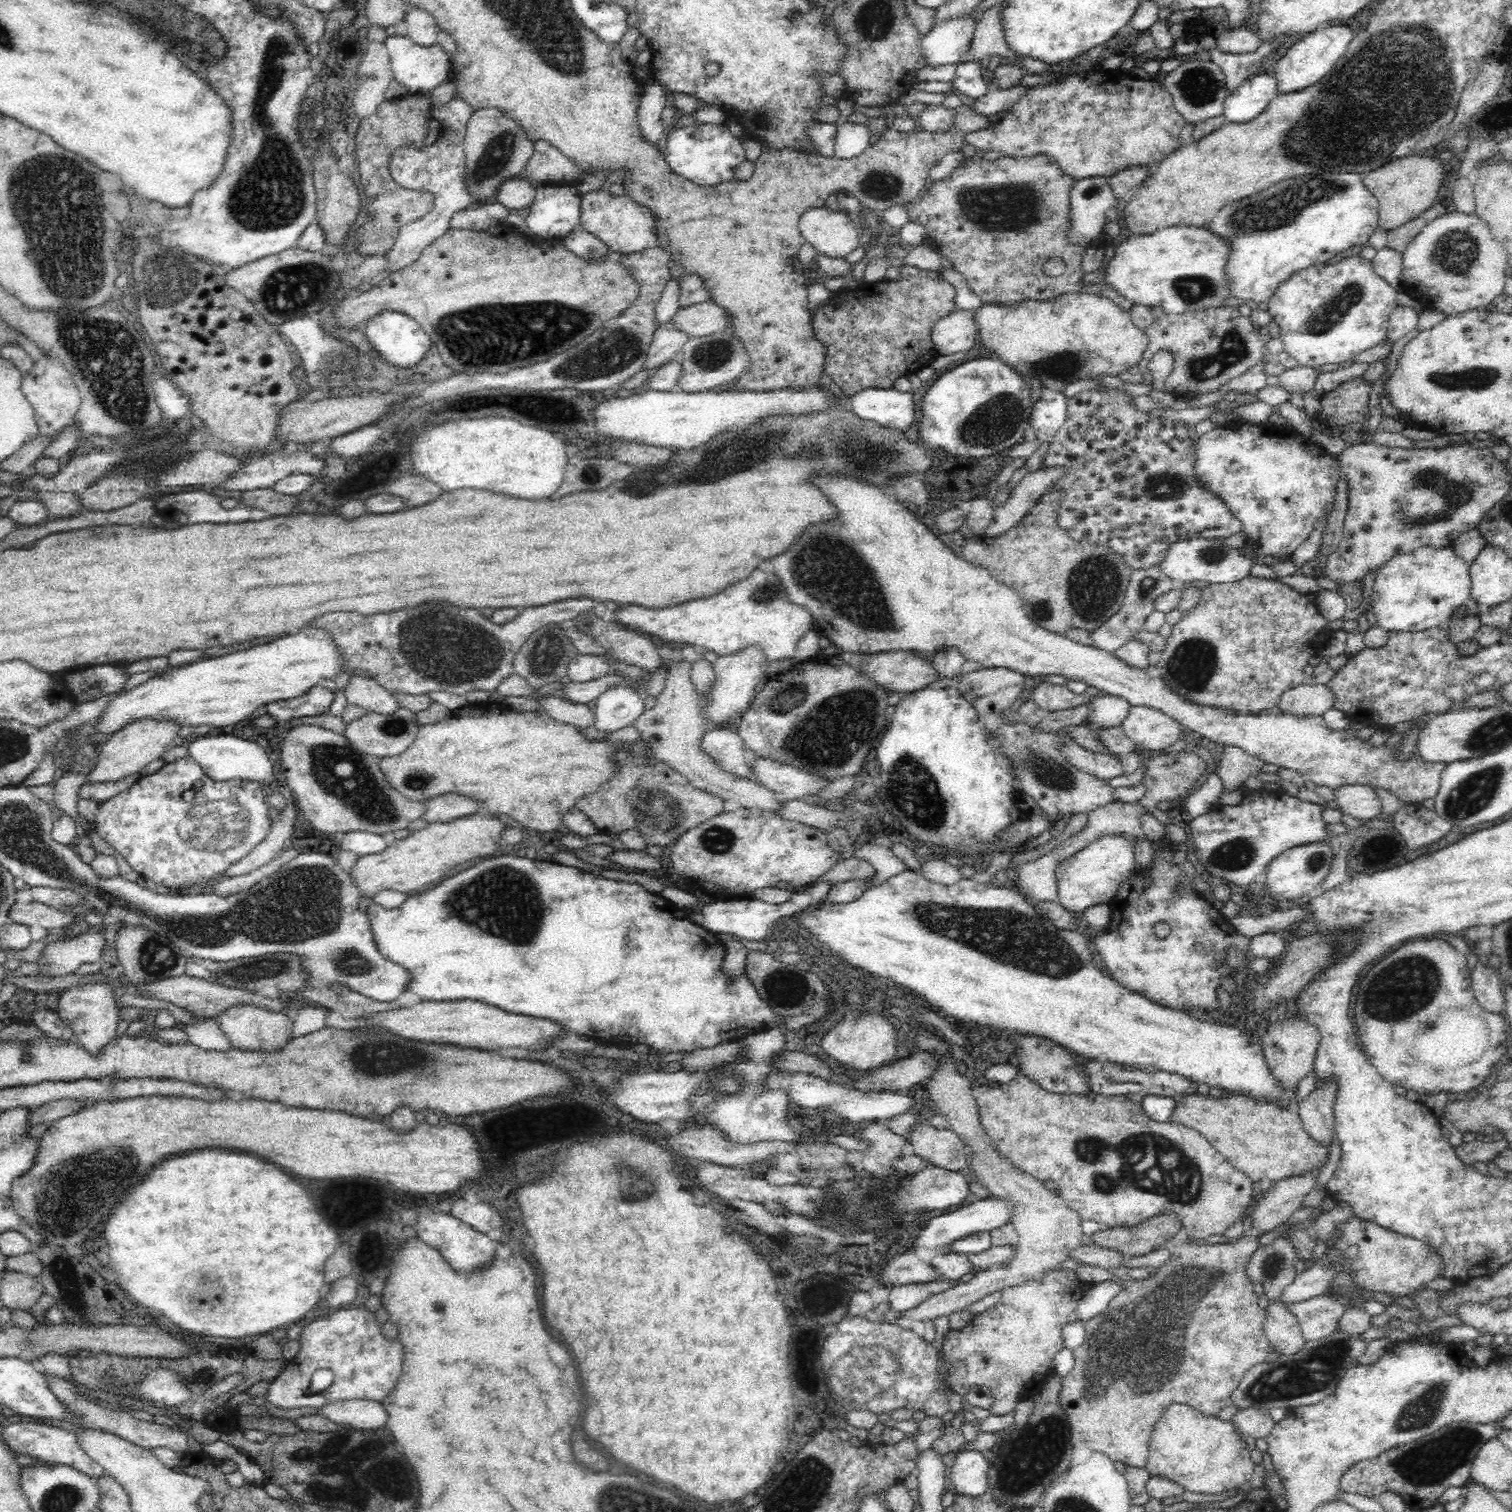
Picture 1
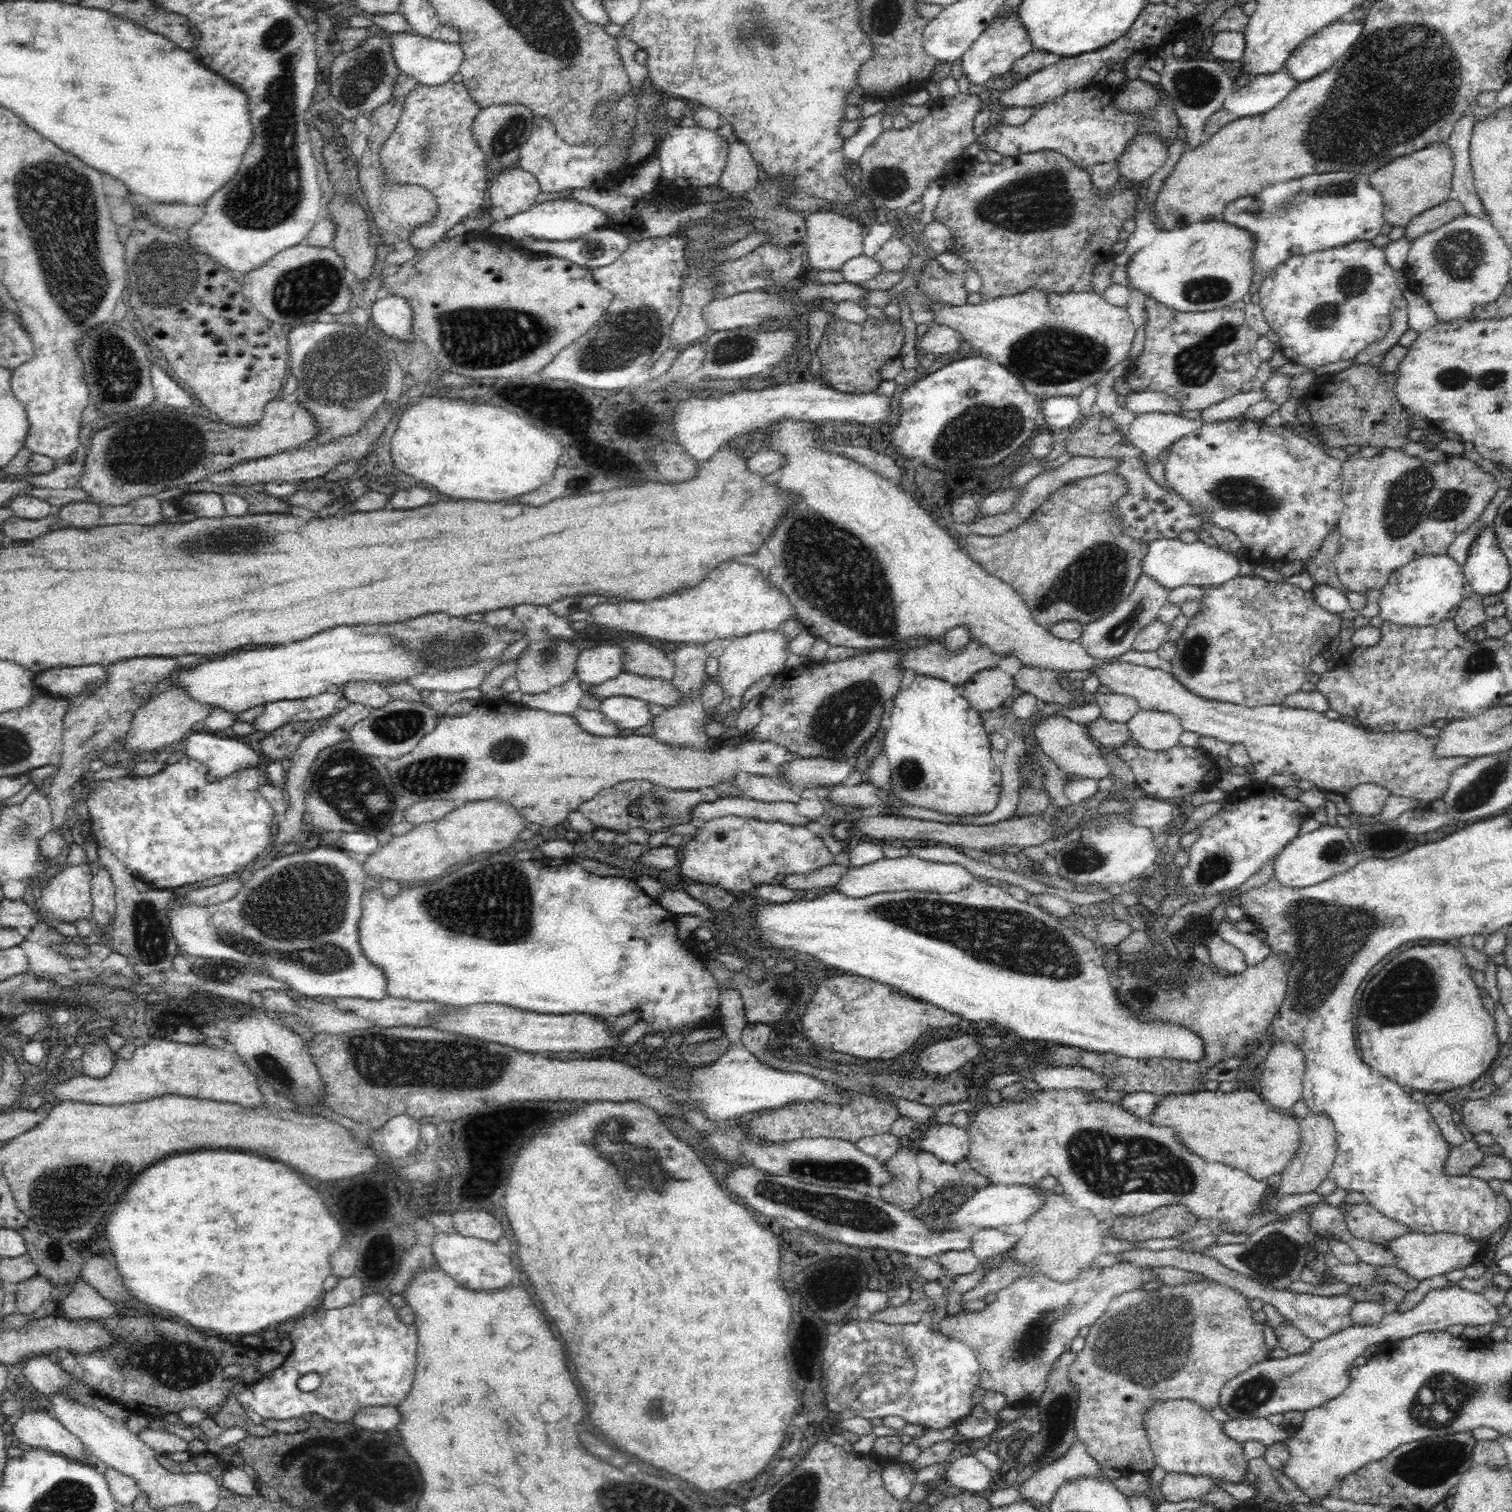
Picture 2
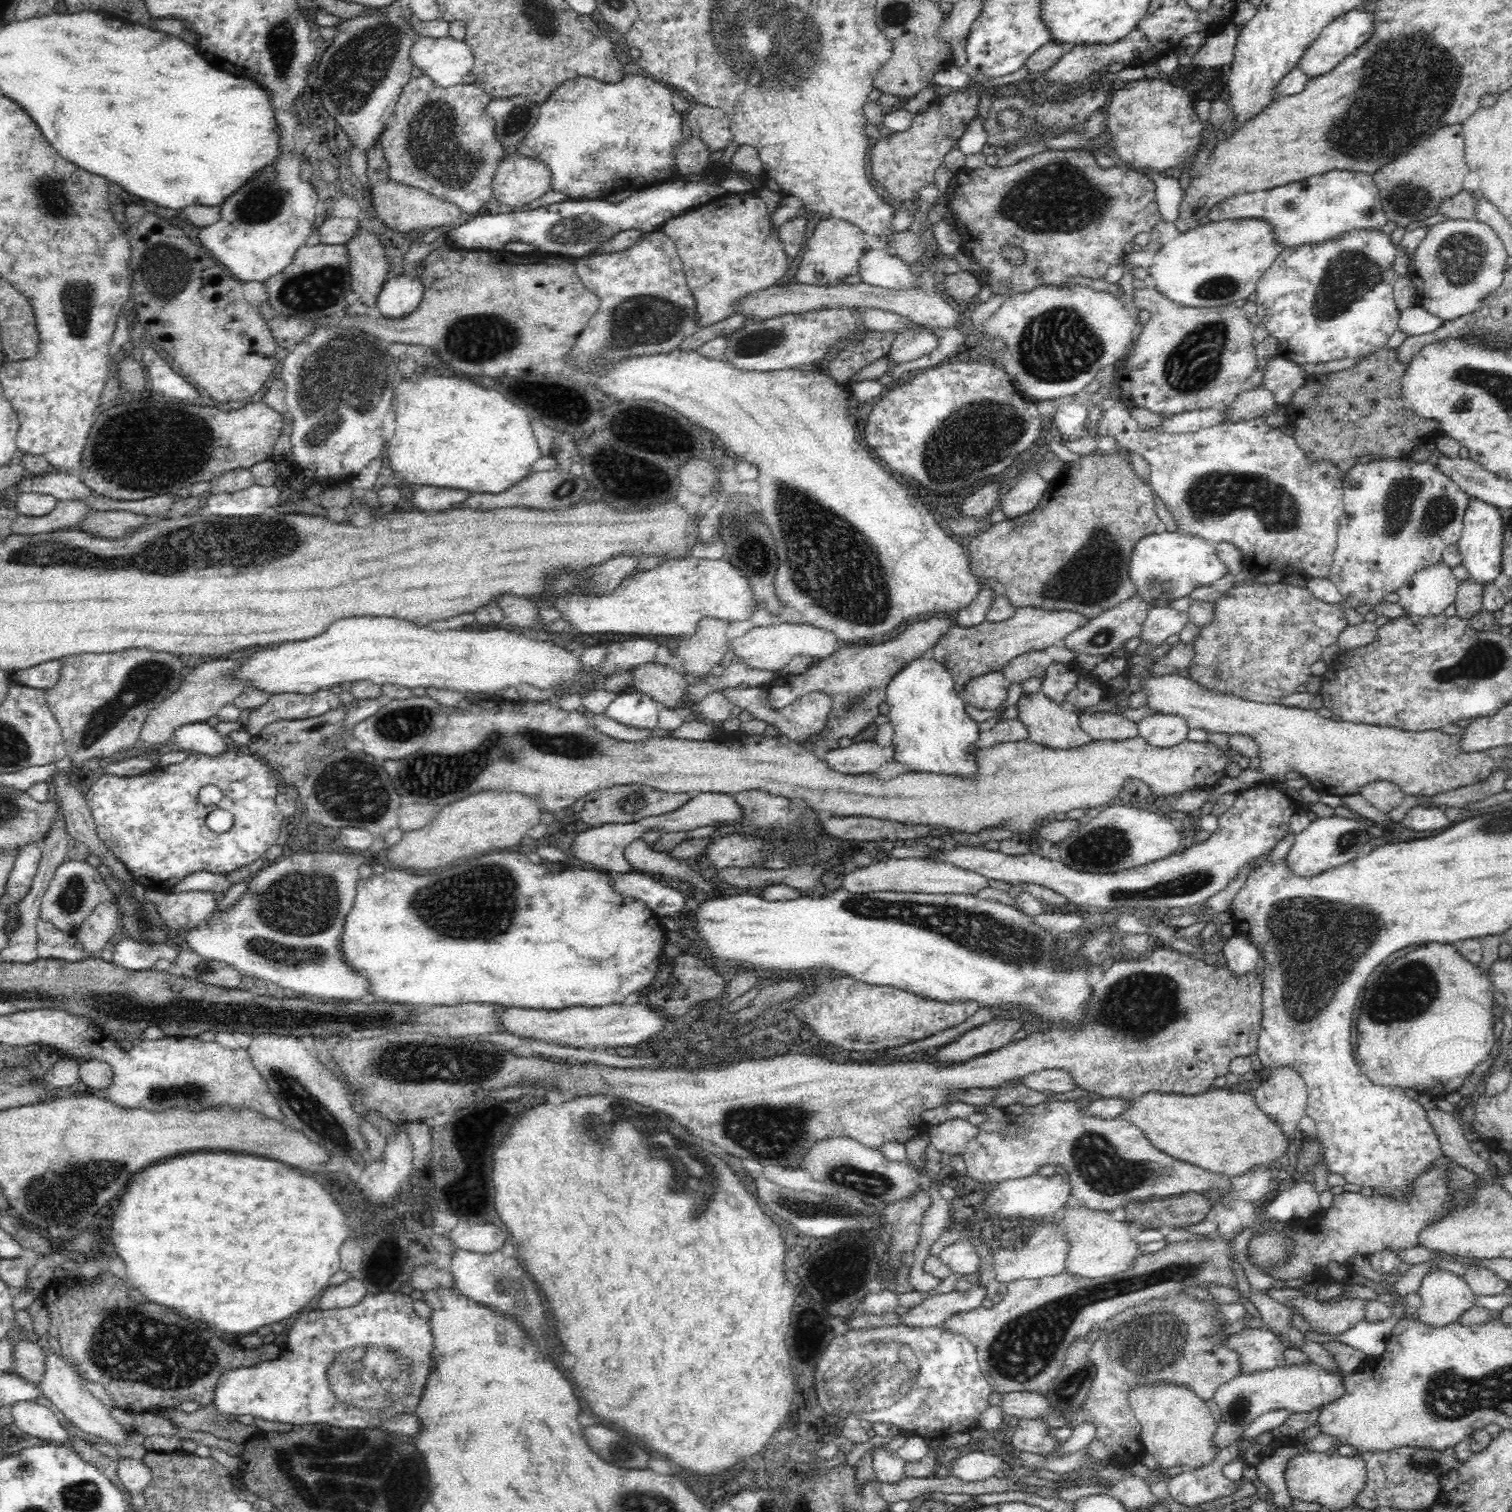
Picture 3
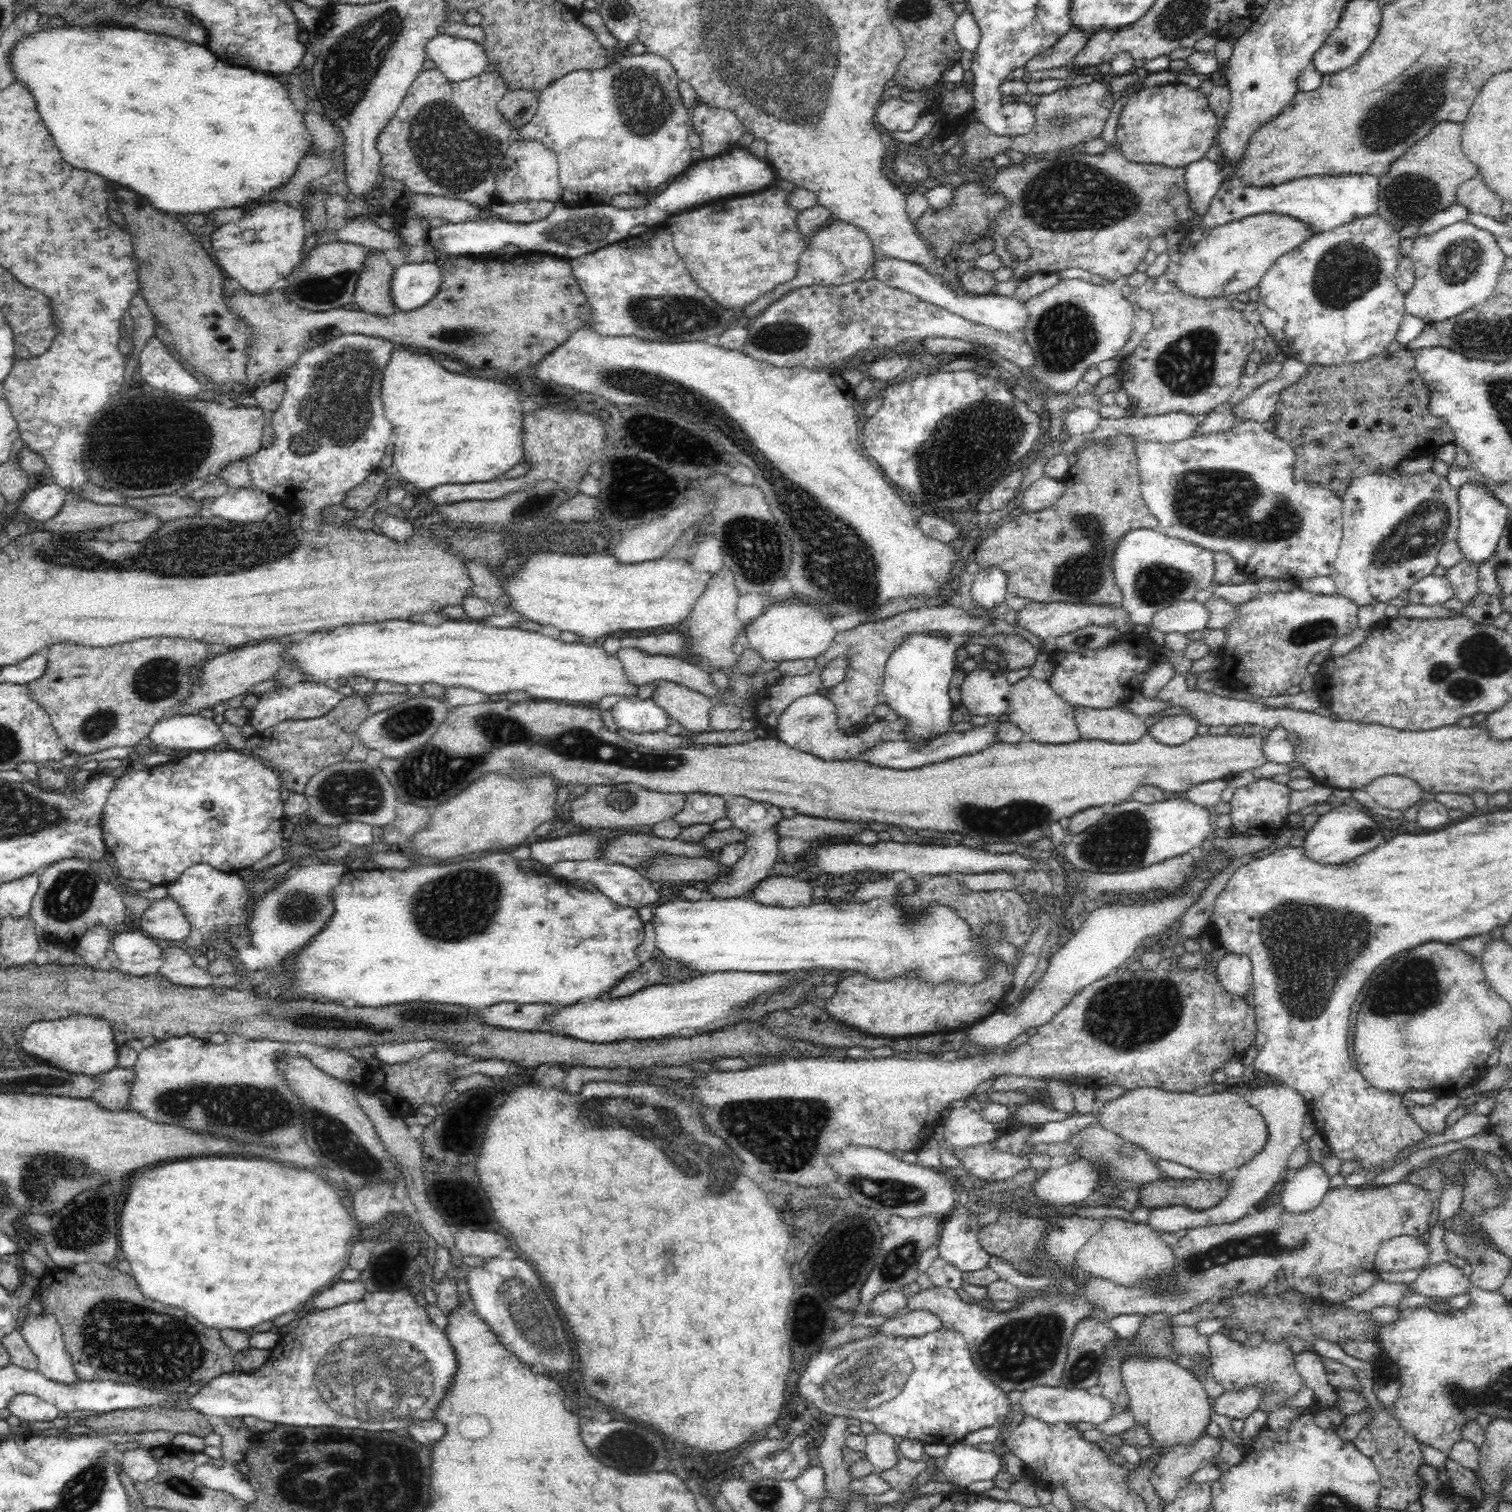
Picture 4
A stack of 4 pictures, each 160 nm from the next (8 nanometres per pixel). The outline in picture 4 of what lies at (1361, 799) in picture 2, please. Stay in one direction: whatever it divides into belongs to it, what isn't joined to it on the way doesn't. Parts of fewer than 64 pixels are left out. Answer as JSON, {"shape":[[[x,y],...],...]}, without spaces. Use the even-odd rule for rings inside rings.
{"shape":[[[1386,775],[1373,780],[1364,790],[1372,796],[1376,804],[1390,810],[1408,810],[1420,804],[1424,791],[1412,779],[1400,775]]]}

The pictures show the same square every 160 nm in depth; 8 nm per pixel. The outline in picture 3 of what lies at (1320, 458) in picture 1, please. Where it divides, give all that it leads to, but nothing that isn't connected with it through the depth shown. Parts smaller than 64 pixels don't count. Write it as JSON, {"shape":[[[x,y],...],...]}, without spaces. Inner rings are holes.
{"shape":[[[1120,398],[1116,399],[1110,410],[1104,412],[1099,418],[1097,435],[1114,436],[1126,451],[1142,455],[1148,467],[1150,467],[1150,478],[1148,484],[1162,501],[1165,508],[1170,512],[1176,530],[1186,535],[1198,536],[1205,541],[1218,544],[1228,542],[1234,547],[1240,549],[1244,557],[1244,565],[1247,566],[1256,577],[1264,574],[1275,574],[1277,577],[1288,574],[1301,575],[1306,579],[1326,578],[1331,571],[1334,553],[1337,549],[1337,532],[1339,529],[1339,520],[1344,514],[1343,484],[1338,467],[1331,461],[1309,461],[1302,449],[1297,445],[1292,435],[1282,433],[1280,429],[1270,428],[1264,424],[1263,418],[1255,418],[1247,421],[1237,421],[1232,423],[1220,423],[1212,427],[1204,427],[1202,430],[1189,433],[1171,433],[1164,436],[1153,435],[1148,430],[1138,427],[1138,423],[1130,416],[1131,406]]]}

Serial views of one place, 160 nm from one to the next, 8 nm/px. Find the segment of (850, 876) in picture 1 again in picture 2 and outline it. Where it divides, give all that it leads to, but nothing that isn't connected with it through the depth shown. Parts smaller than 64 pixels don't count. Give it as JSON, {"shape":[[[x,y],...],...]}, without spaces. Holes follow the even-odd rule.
{"shape":[[[834,862],[810,874],[784,876],[782,881],[776,883],[792,890],[794,890],[794,888],[796,888],[796,890],[826,888],[826,886],[836,886],[849,869],[850,868],[846,868],[846,866],[841,866]]]}

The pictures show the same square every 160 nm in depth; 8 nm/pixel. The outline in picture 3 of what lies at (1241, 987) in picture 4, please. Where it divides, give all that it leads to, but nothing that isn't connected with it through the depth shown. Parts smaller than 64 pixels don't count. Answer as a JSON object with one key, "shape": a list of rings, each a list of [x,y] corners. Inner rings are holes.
{"shape":[[[1236,934],[1225,941],[1222,956],[1224,966],[1236,976],[1253,973],[1259,958],[1254,946]]]}

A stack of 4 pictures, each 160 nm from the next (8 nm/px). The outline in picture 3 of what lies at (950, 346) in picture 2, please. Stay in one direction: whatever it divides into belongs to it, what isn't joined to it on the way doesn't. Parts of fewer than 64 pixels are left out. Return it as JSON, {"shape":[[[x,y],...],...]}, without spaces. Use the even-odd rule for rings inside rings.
{"shape":[[[926,329],[904,331],[895,335],[886,357],[896,365],[904,364],[930,354],[936,345],[936,337],[932,333],[928,333]]]}

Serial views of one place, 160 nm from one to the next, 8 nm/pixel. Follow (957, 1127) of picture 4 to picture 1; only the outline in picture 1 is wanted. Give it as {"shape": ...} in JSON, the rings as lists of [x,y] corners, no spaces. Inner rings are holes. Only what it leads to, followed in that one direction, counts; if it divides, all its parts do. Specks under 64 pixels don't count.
{"shape":[[[922,1124],[913,1128],[907,1140],[924,1163],[953,1172],[968,1166],[968,1148],[948,1128],[938,1131]]]}

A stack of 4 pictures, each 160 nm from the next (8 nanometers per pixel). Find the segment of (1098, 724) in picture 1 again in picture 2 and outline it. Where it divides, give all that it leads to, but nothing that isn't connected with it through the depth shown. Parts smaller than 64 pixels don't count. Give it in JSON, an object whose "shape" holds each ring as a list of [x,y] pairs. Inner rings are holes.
{"shape":[[[1094,693],[1096,704],[1100,706],[1100,716],[1110,722],[1127,723],[1138,710],[1140,705],[1131,697],[1116,693]]]}

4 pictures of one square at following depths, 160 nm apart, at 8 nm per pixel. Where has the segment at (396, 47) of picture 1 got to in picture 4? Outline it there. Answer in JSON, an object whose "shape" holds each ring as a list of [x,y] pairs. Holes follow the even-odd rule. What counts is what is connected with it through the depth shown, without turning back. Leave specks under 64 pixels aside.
{"shape":[[[442,33],[428,41],[427,58],[432,58],[435,66],[452,83],[468,80],[484,73],[489,59],[482,44],[469,38]]]}

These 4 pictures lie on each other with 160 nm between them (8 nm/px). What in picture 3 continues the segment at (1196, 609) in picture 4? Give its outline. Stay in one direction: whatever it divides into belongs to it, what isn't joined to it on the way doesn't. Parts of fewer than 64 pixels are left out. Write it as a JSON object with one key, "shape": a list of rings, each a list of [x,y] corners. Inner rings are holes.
{"shape":[[[1171,607],[1152,608],[1141,631],[1142,641],[1150,645],[1162,645],[1166,638],[1180,635],[1190,622],[1189,610],[1182,612]]]}

